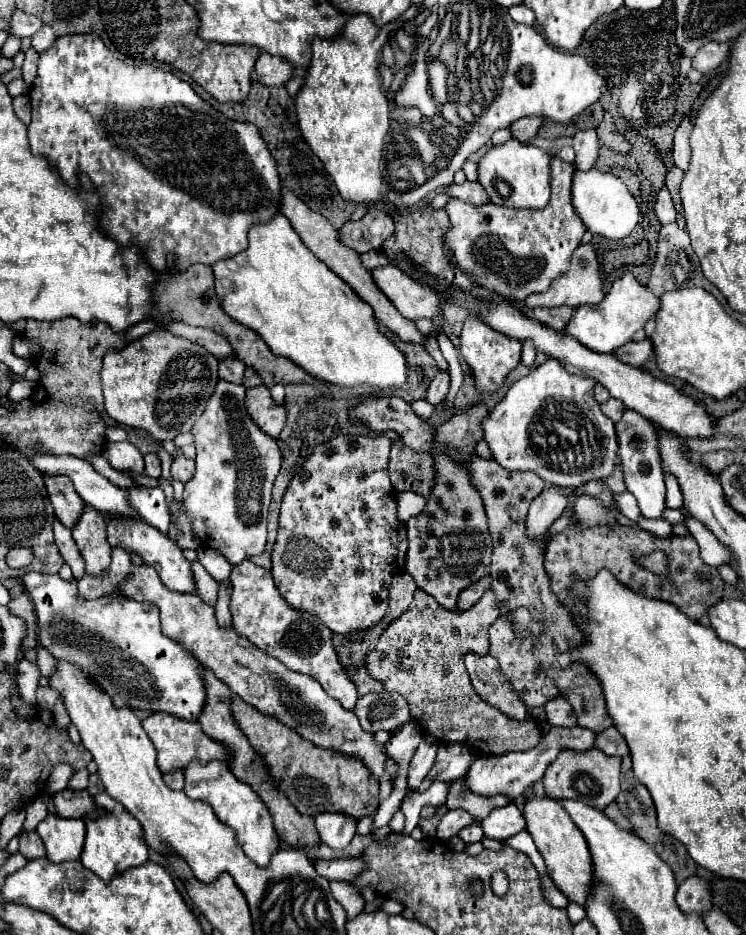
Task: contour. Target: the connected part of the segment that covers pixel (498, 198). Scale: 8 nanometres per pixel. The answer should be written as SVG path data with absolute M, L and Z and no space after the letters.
M509 139L499 147L491 147L479 161L479 183L487 191L489 201L495 205L543 209L551 197L551 157L539 147Z

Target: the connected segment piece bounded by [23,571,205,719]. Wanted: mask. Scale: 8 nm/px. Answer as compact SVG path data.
M33 571L23 575L23 585L35 605L39 643L47 647L53 657L89 669L93 679L103 685L103 691L109 693L117 707L165 711L183 719L199 717L205 701L201 665L185 647L163 637L159 625L159 609L155 609L155 605L133 599L109 601L105 597L95 601L79 601L75 593L75 581L63 581L59 575L45 575Z

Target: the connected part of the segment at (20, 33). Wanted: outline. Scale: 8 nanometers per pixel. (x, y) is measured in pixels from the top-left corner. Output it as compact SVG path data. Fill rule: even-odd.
M15 9L13 11L13 17L11 17L11 27L9 27L9 33L13 37L33 37L39 29L43 27L41 19L37 19L35 15L29 15L29 13L23 13L21 9Z

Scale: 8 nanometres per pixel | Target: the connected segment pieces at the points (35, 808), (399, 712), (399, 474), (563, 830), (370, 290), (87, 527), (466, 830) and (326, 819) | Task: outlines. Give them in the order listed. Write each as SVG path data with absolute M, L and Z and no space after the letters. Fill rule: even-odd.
M39 795L35 797L29 805L27 805L27 819L25 819L25 825L23 825L23 831L33 831L37 829L37 825L49 815L47 811L47 801Z
M375 691L357 699L353 709L365 731L395 731L411 719L409 705L399 693Z
M401 439L391 445L389 477L395 491L413 491L427 497L433 485L433 475L431 455L407 447Z
M533 797L531 801L527 801L523 813L527 819L527 831L531 833L539 853L545 859L547 875L569 901L585 905L593 893L593 861L583 833L575 827L571 817L555 799Z
M283 187L283 215L291 221L291 225L295 227L295 231L299 233L299 237L303 239L303 243L311 249L311 253L313 253L317 259L321 259L323 263L327 263L331 271L335 271L365 303L369 303L369 305L373 307L375 317L379 319L381 325L385 325L387 329L391 329L393 333L397 333L403 341L411 341L411 343L423 341L423 343L425 343L425 335L421 335L421 333L417 331L417 327L413 325L413 321L407 321L405 317L401 317L401 315L397 313L397 309L391 305L391 301L387 301L387 297L383 297L383 293L379 293L377 285L371 281L369 271L361 265L359 253L353 251L353 249L349 249L349 247L343 247L343 245L339 243L339 233L337 233L337 229L333 229L331 223L329 223L323 215L311 211L299 197L295 197L295 193L291 193L291 191L285 189L285 187Z
M85 507L79 525L73 529L73 539L79 553L85 559L85 573L93 577L103 577L111 565L111 545L103 531L103 519L93 507Z
M469 825L469 827L463 827L457 835L465 843L475 843L483 839L483 829L479 829L479 825Z
M319 813L315 815L319 839L333 849L343 849L355 835L357 819L345 813Z

